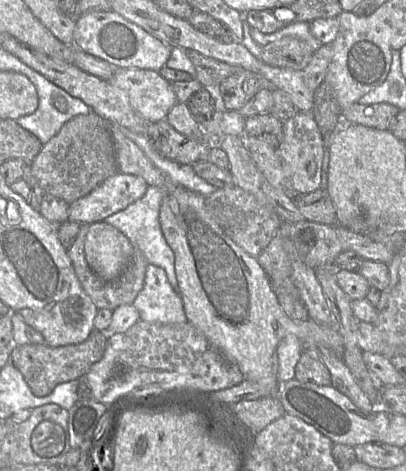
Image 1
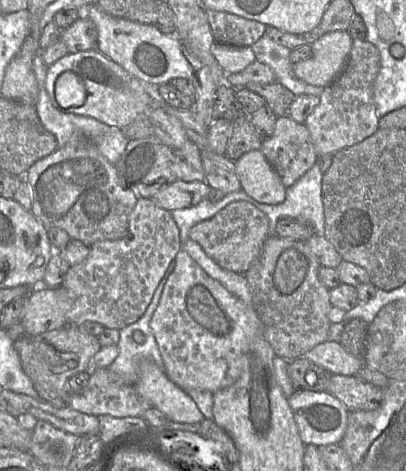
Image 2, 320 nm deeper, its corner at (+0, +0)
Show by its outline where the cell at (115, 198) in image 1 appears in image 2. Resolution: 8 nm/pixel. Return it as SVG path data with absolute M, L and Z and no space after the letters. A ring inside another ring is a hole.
M206 181L175 182L162 187L151 200L168 211L189 208L208 198L211 187Z

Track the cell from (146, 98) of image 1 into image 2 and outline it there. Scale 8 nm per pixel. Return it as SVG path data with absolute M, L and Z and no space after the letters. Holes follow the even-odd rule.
M97 49L67 54L48 67L45 90L53 106L62 112L94 118L108 126L124 128L138 116L147 115L161 100L156 96L155 86L147 87L142 81L126 72ZM65 72L75 74L84 85L86 98L81 106L63 109L56 102L55 83Z

